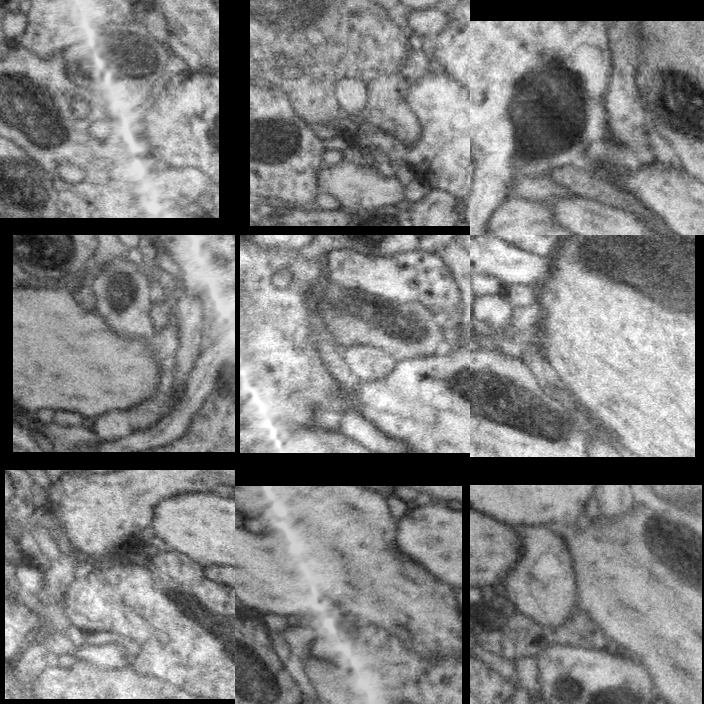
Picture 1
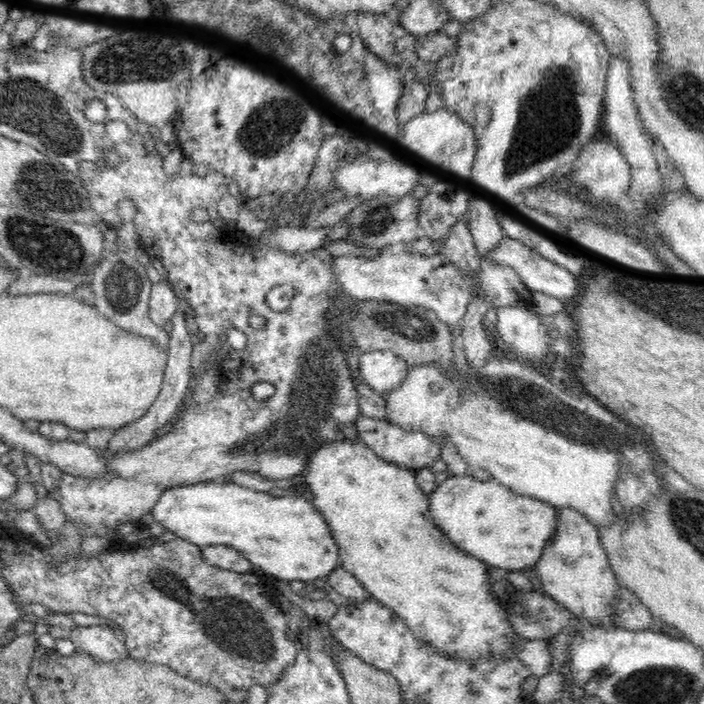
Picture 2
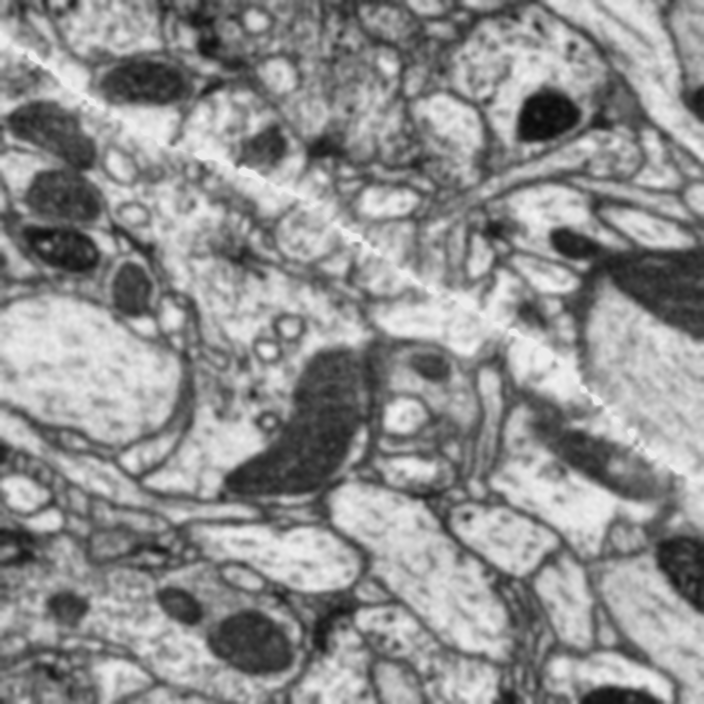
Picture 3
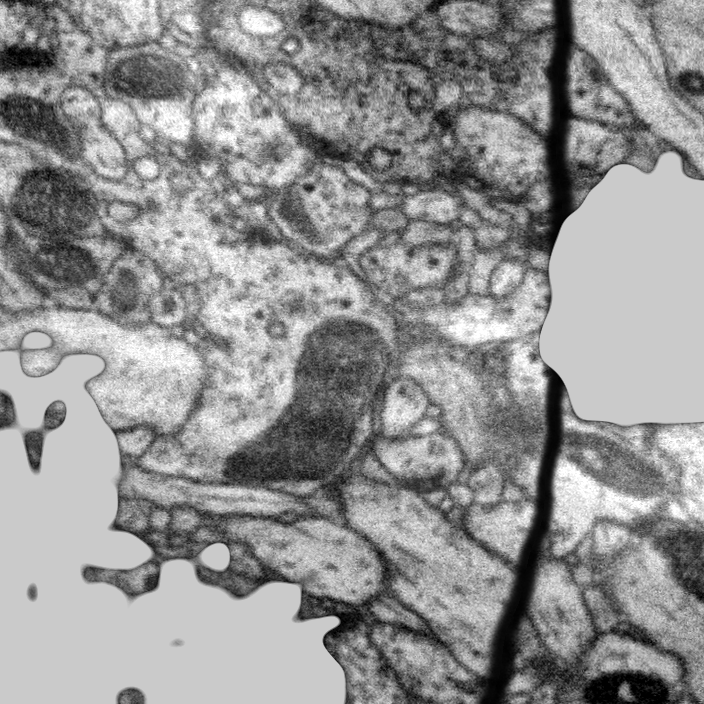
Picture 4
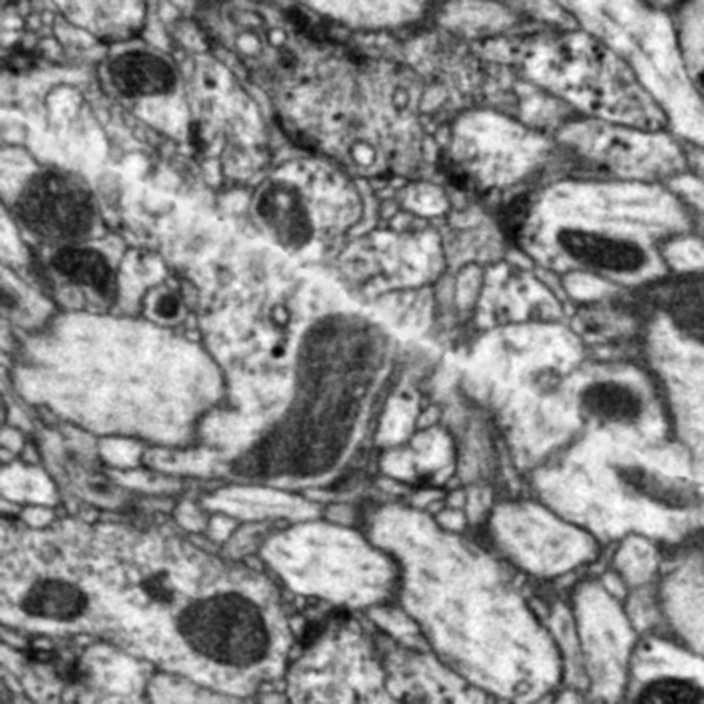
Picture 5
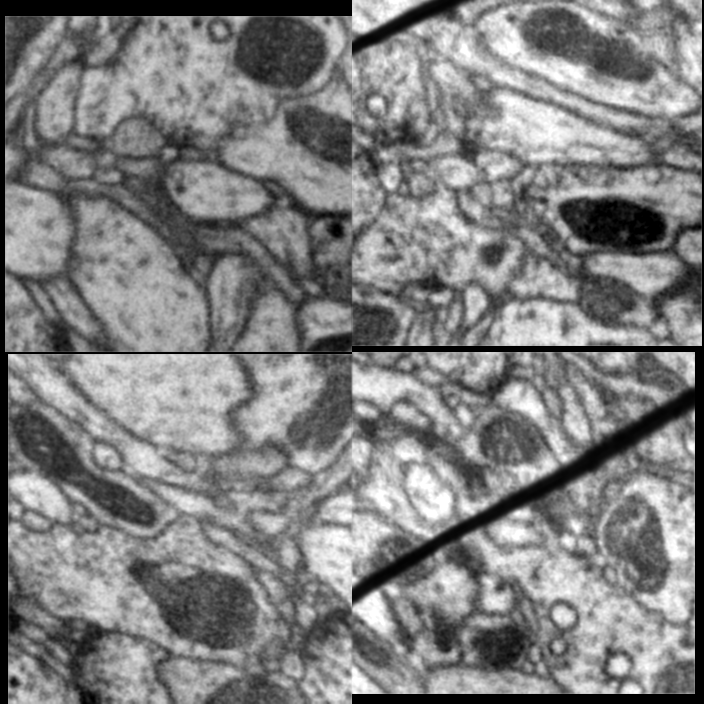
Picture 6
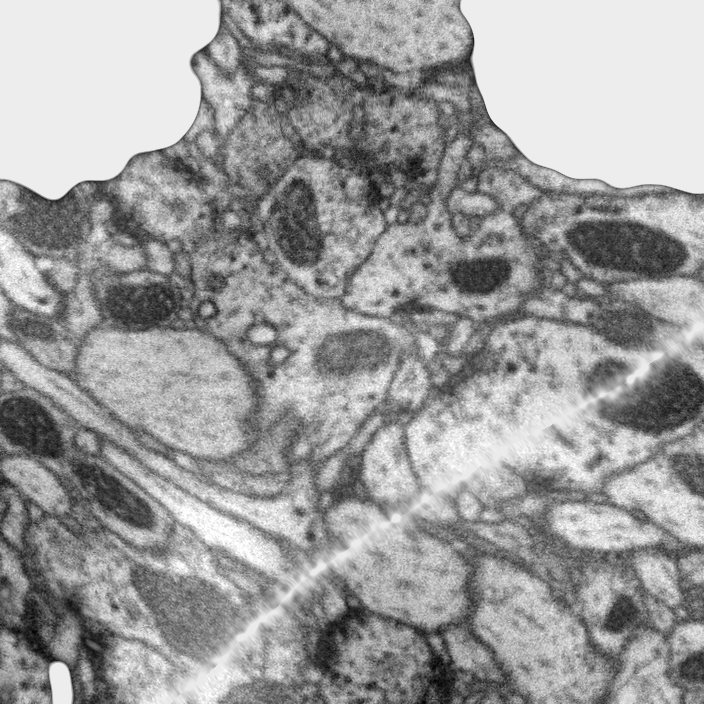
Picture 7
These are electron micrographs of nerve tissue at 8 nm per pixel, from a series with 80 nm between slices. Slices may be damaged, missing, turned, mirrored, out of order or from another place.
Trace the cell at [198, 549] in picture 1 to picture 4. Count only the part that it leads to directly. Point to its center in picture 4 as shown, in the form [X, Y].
[327, 560]

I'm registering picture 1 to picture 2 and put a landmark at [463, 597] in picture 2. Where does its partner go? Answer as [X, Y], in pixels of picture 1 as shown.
[445, 617]

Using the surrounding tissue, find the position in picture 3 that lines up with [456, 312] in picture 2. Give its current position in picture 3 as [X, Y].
[471, 345]

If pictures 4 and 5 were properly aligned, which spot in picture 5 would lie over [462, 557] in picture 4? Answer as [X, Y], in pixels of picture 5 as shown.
[445, 557]

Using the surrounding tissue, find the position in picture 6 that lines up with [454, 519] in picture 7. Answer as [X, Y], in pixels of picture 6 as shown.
[94, 179]

